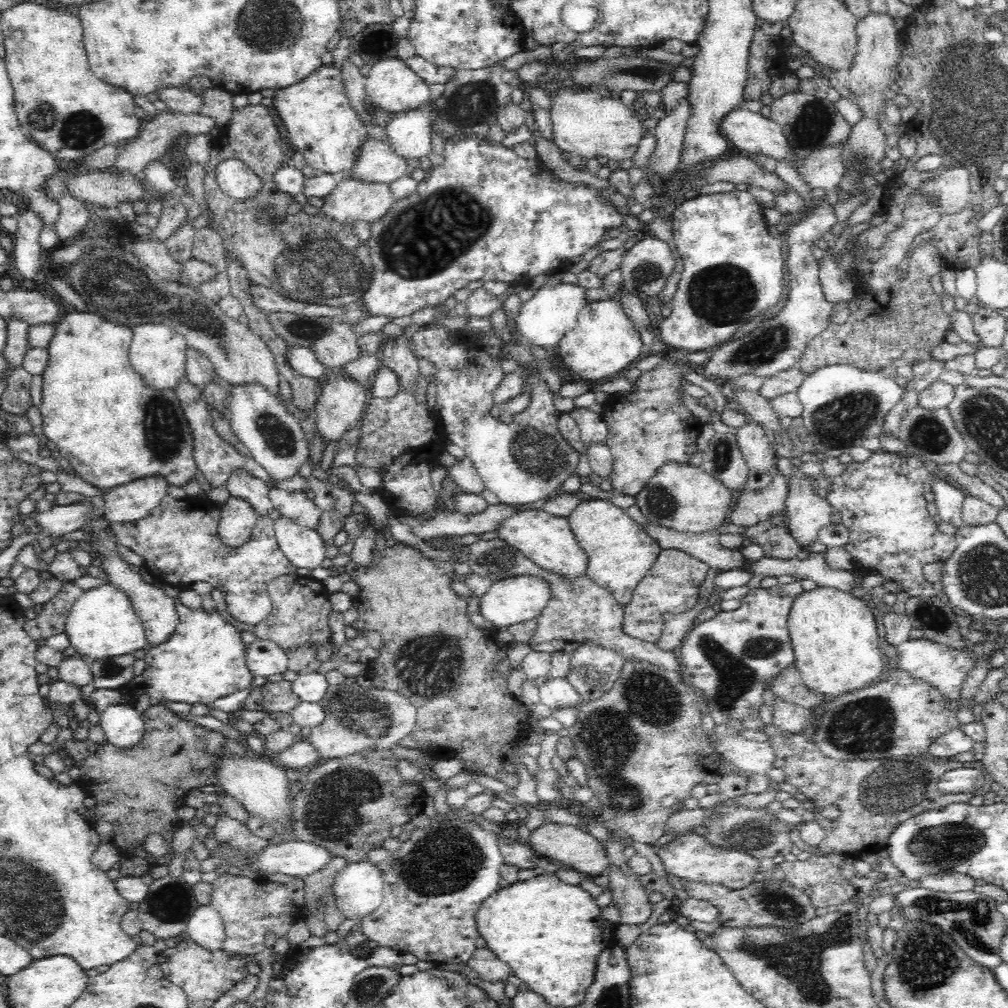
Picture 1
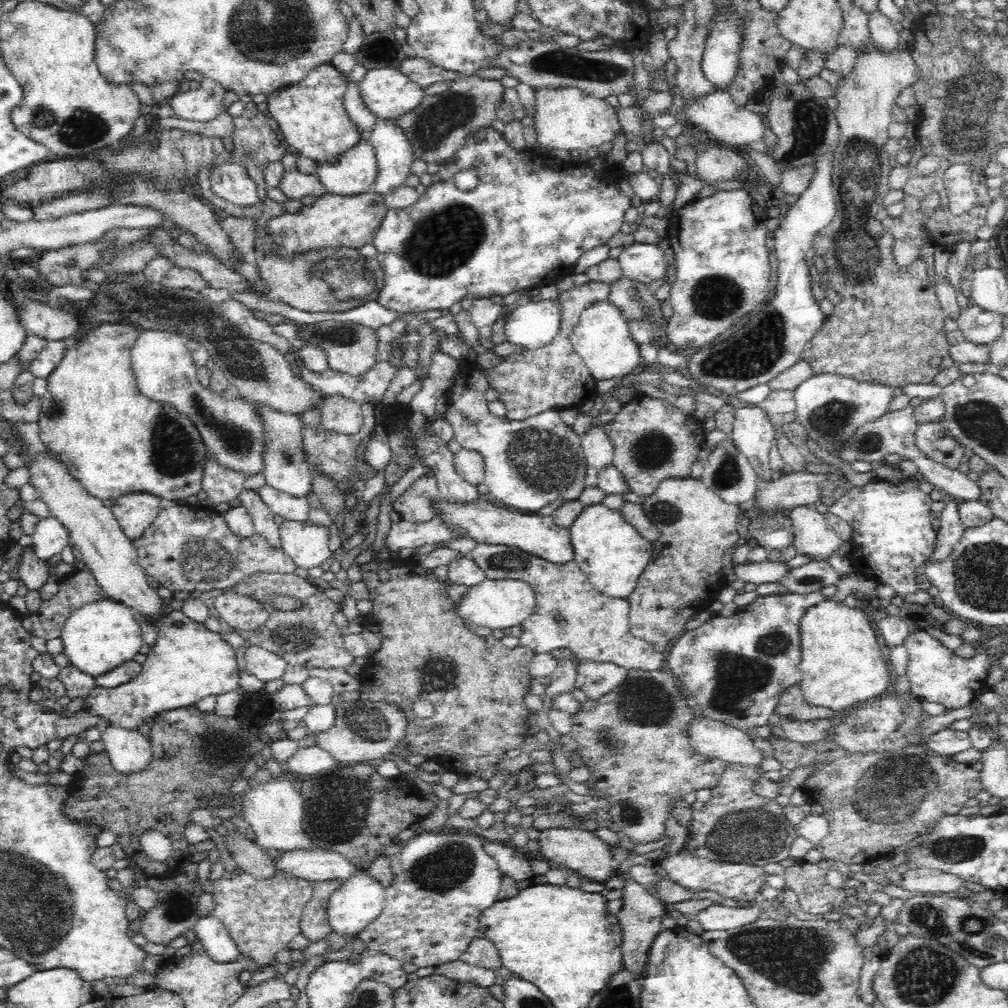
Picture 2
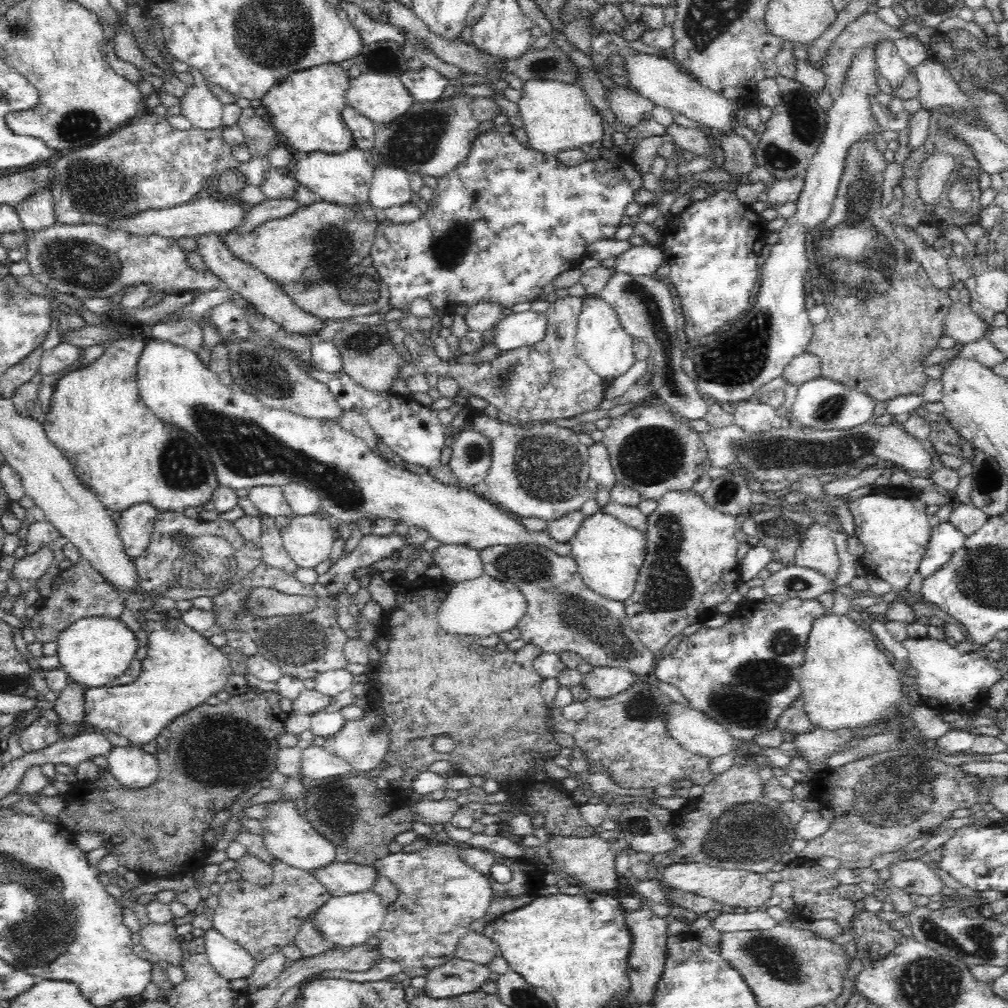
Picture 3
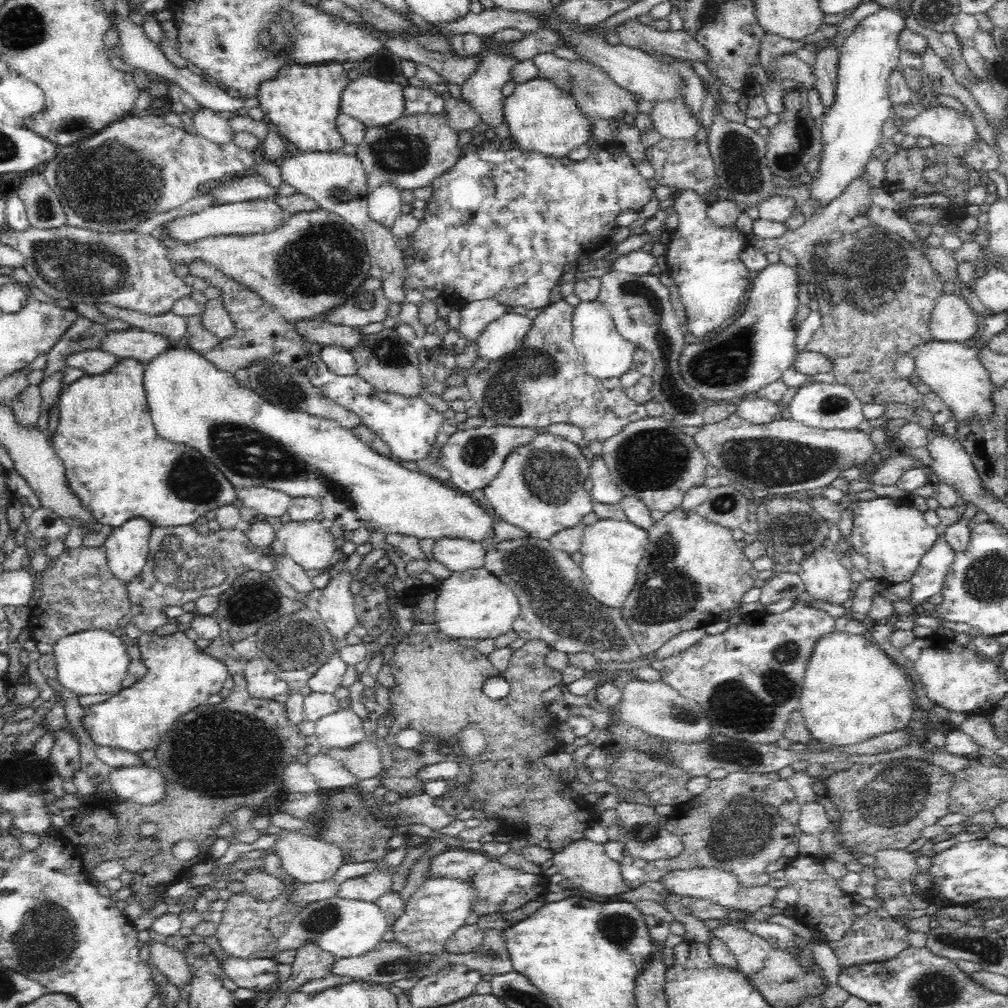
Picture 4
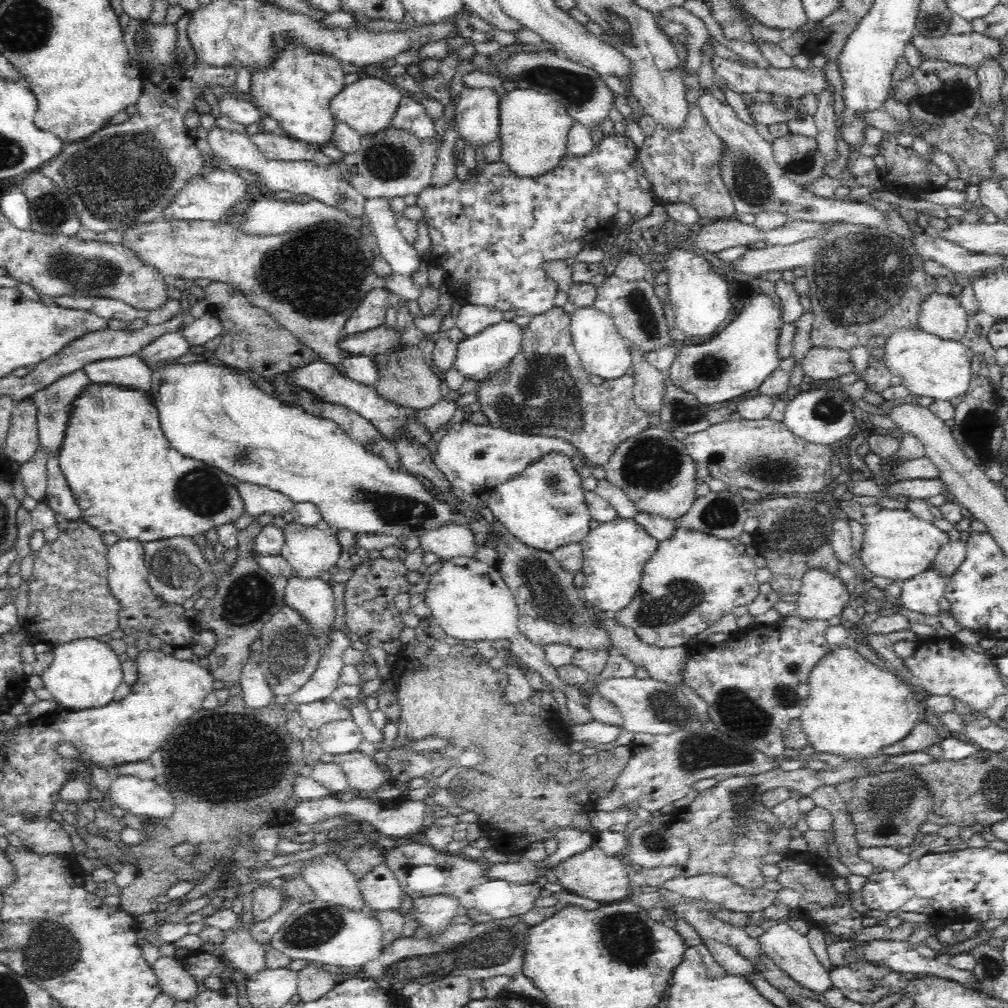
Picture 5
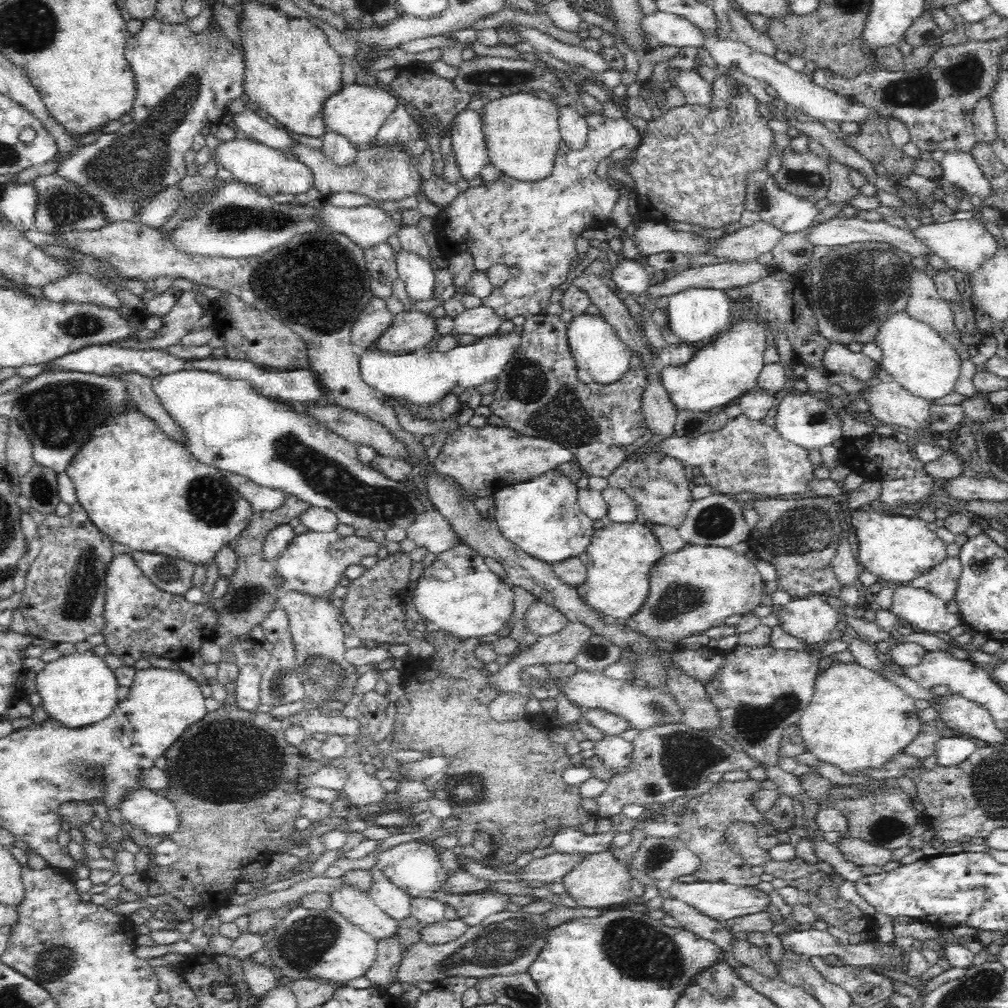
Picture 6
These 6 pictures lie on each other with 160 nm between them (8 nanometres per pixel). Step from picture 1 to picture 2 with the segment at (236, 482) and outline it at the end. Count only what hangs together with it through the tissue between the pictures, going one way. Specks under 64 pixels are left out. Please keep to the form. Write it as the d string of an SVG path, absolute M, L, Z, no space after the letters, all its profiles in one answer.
M243 489L238 500L247 508L253 518L255 532L258 533L272 548L283 550L280 538L280 525L274 522L274 513L262 502L256 490Z

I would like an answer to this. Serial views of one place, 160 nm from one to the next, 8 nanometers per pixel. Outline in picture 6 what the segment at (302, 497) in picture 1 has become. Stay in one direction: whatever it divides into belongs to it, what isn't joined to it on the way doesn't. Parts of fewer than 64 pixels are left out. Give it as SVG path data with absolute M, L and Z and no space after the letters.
M221 471L221 473L226 482L250 502L254 512L274 510L282 504L286 496L283 490L260 486L239 474L227 471Z

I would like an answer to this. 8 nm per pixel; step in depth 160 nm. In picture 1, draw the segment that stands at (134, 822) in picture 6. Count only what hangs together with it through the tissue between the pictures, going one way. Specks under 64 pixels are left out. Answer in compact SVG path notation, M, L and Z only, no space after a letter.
M112 704L99 720L106 736L106 743L114 749L134 749L141 744L145 734L145 724L135 707Z

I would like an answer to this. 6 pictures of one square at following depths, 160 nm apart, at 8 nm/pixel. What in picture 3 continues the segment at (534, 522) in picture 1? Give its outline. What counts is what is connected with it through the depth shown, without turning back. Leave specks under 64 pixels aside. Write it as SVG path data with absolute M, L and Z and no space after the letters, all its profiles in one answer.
M150 339L144 344L138 362L137 387L140 398L148 409L164 424L173 426L193 436L209 454L221 486L240 490L253 486L277 486L301 484L320 496L321 506L333 524L354 524L360 520L392 520L394 524L415 526L424 530L430 538L446 544L468 545L479 551L489 546L534 543L546 546L560 556L570 556L570 542L554 542L545 530L530 532L518 518L502 512L498 507L477 495L473 489L461 489L458 485L446 484L434 472L416 474L402 470L377 451L366 446L337 421L306 418L286 410L274 410L264 406L253 394L241 390L234 392L229 383L210 370L198 354L183 346Z

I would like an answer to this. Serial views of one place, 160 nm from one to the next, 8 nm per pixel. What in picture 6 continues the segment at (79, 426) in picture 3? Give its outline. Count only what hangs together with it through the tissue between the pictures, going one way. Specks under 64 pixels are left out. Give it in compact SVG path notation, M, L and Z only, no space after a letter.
M128 412L96 428L90 440L66 466L66 474L75 486L77 502L104 534L132 551L179 558L195 567L212 564L222 546L229 546L246 530L255 513L252 505L226 482L220 470L200 462L190 450L168 438L142 412Z

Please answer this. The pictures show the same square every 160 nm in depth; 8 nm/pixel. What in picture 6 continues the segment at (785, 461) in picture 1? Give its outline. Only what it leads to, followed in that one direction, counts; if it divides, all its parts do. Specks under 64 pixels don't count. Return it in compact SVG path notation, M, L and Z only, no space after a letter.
M810 594L802 599L791 600L782 610L774 612L778 617L780 628L806 645L830 645L835 640L838 612L826 603L826 597Z

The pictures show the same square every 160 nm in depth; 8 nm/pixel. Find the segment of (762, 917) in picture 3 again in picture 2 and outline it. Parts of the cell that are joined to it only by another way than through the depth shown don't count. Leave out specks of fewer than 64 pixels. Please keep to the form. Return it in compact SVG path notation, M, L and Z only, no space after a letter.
M714 904L698 912L697 915L705 931L730 930L760 920L763 910L758 906L732 908Z

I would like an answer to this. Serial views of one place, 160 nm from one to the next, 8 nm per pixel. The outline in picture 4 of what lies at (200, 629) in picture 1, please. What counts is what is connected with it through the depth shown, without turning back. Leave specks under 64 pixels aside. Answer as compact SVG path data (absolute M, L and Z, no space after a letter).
M184 631L168 636L142 634L137 645L142 653L140 661L146 670L142 679L128 688L120 688L108 700L92 704L84 710L82 728L95 746L130 754L156 750L174 721L197 706L206 704L210 696L218 695L229 677L226 666L202 653Z

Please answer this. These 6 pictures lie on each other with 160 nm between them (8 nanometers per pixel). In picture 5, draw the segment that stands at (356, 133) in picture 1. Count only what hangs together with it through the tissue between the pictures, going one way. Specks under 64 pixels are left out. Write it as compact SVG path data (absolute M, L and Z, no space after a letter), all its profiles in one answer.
M286 38L283 46L266 66L254 67L251 71L250 92L257 100L258 108L276 121L288 133L289 138L306 142L317 147L330 144L335 127L335 119L329 109L330 101L345 87L344 72L340 59L329 55L324 50L302 45L297 38Z

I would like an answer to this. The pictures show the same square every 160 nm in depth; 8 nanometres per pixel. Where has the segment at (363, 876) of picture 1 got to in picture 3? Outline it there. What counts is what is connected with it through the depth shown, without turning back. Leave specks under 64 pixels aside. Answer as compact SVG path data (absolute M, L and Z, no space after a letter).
M374 892L357 893L331 898L309 915L312 926L331 944L343 949L364 944L368 938L376 936L382 928L387 908Z

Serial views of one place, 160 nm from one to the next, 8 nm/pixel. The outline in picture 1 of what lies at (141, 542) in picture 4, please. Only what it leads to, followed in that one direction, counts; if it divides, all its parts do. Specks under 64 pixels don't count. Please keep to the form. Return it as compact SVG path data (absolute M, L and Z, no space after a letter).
M159 477L128 482L103 493L103 513L112 524L129 524L148 518L154 508L168 495L168 484Z

